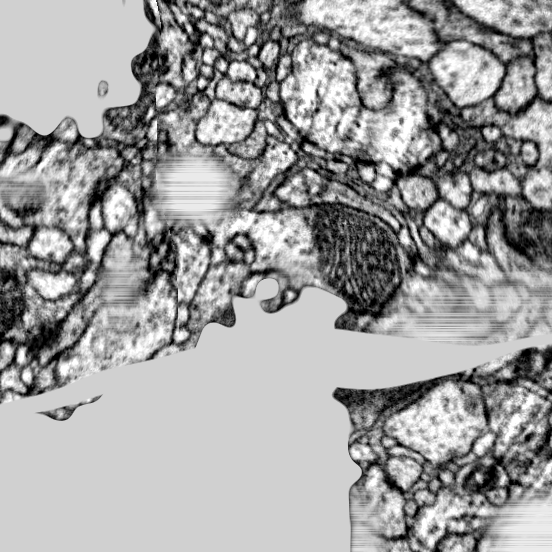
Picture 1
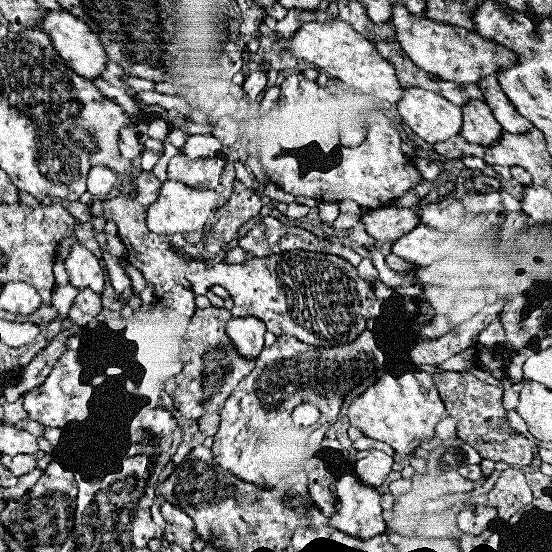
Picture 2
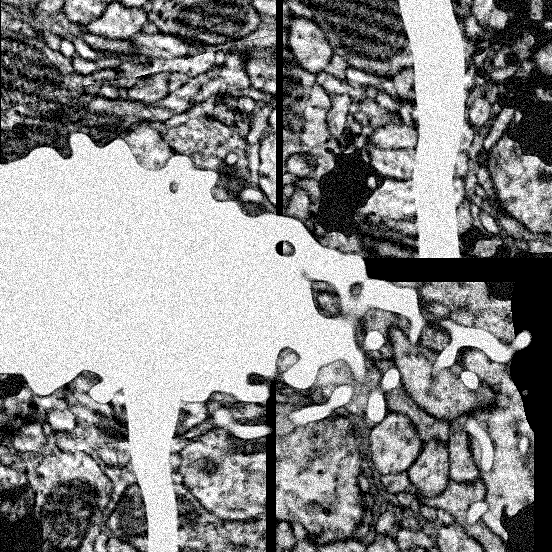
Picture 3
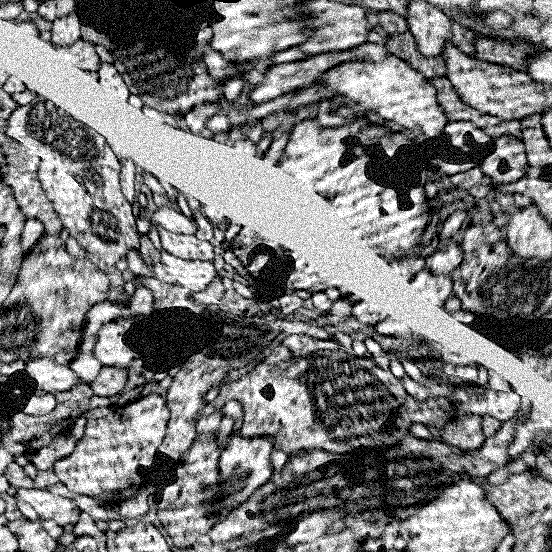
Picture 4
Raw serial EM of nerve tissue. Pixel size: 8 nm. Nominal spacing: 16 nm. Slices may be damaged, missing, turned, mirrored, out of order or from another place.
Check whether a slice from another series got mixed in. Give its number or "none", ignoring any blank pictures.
none

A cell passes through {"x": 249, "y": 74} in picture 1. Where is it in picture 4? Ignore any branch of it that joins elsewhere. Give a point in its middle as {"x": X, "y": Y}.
{"x": 167, "y": 220}

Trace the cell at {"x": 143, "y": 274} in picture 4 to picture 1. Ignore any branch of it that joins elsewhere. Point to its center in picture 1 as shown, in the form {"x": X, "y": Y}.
{"x": 162, "y": 96}

